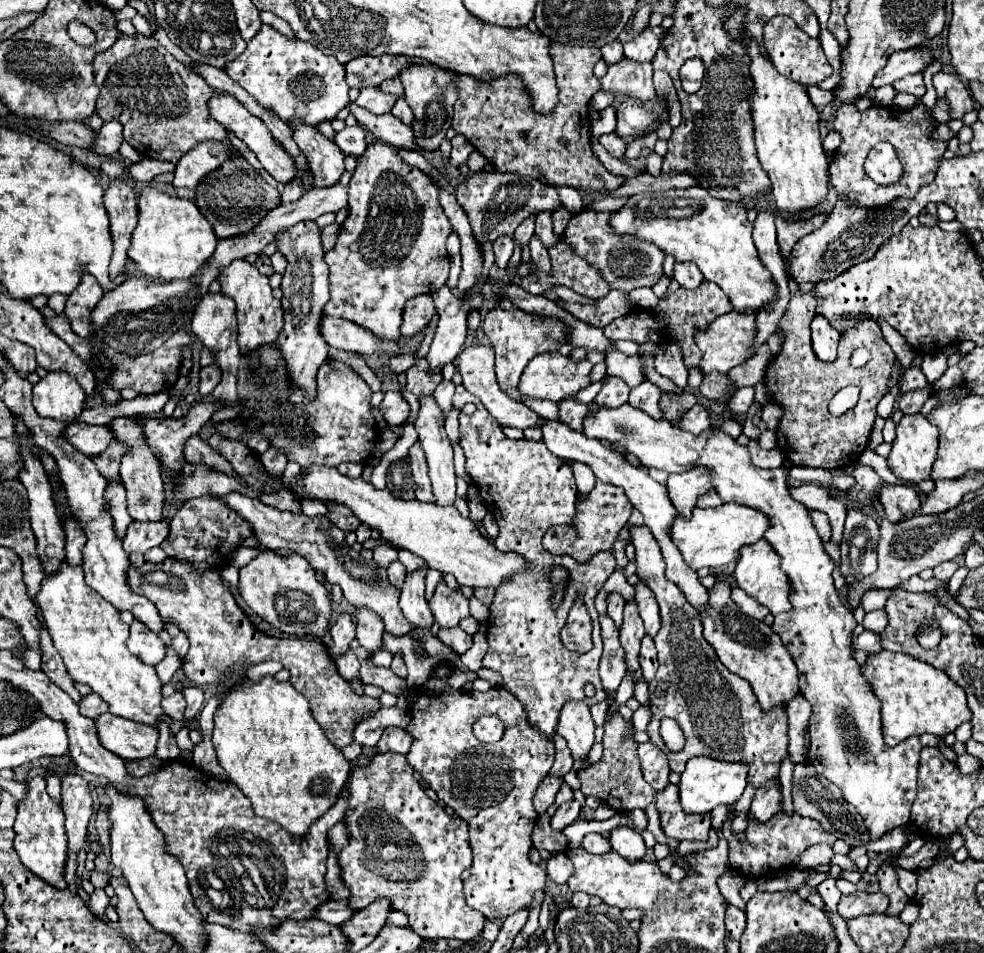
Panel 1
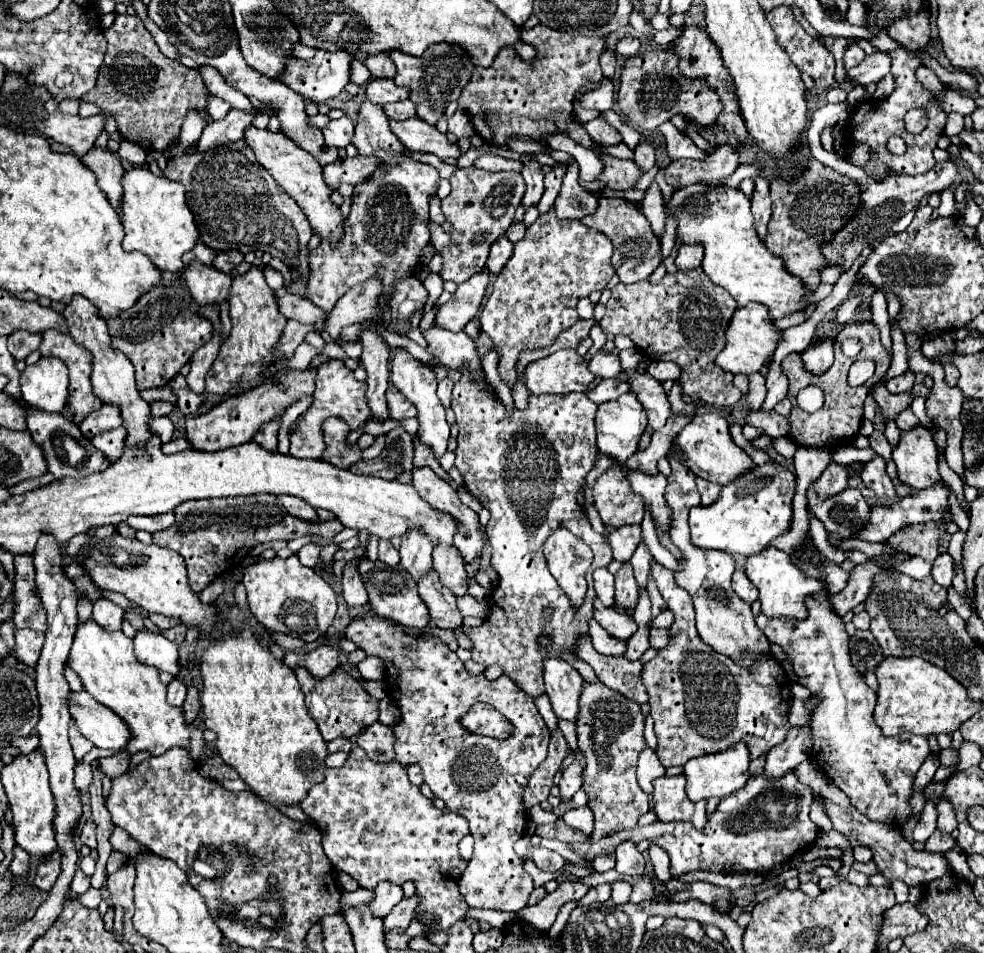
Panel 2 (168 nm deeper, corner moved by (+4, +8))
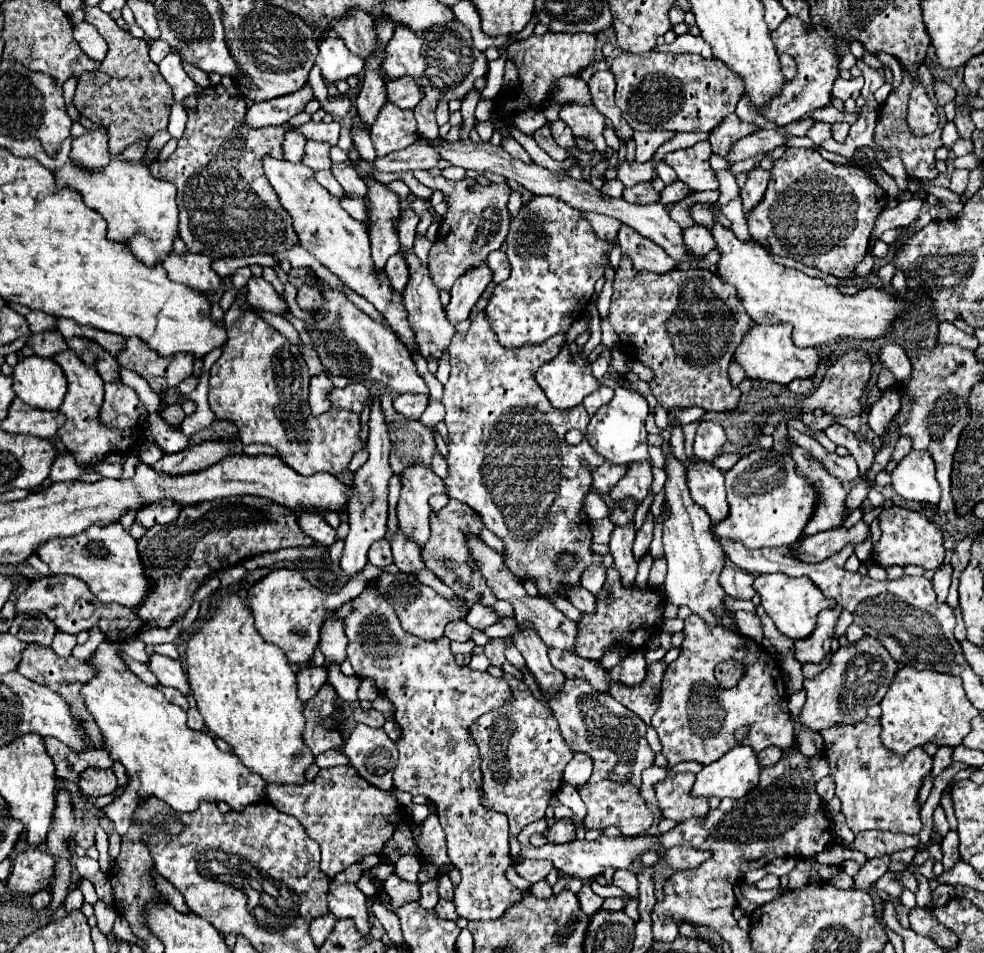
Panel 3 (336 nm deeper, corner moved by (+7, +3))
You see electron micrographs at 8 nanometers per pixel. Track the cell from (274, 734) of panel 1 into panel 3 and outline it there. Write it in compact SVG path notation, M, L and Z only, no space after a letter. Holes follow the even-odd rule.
M224 595L216 603L214 615L192 635L186 645L186 673L208 731L224 739L252 773L258 773L266 783L306 783L304 771L314 763L314 757L302 741L304 715L302 701L296 697L296 673L280 647L266 643L256 633L254 617L238 595Z

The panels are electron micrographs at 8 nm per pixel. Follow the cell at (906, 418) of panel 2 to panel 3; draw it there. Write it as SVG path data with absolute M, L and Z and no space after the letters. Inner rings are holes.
M900 437L900 439L898 439L898 443L894 445L894 451L892 451L892 461L900 463L900 461L902 461L902 459L910 453L910 449L912 449L910 439L908 439L908 437Z

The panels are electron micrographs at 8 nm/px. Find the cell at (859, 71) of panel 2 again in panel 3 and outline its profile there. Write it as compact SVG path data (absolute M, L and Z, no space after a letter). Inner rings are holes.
M856 77L856 79L852 79L852 81L838 79L836 85L834 85L834 89L832 89L832 97L838 97L838 99L846 101L846 99L852 97L854 91L858 93L858 91L862 89L862 85L864 85L864 77Z

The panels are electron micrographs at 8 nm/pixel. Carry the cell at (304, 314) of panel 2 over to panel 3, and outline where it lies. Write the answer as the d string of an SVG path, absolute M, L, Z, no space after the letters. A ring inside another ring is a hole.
M252 275L246 283L246 301L248 305L262 309L262 311L270 311L270 313L288 313L288 305L278 297L278 293L274 291L274 287L264 279L264 277L256 277Z

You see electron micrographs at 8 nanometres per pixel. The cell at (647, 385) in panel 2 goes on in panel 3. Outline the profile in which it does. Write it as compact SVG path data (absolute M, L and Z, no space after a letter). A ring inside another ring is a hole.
M668 457L668 481L666 481L666 507L670 511L670 517L664 521L664 557L668 561L668 575L664 579L664 593L668 597L668 603L674 605L686 605L692 609L692 613L700 615L710 625L718 625L716 617L710 613L710 609L724 607L722 597L726 595L724 589L718 585L720 569L724 567L724 551L714 541L714 535L710 533L712 519L704 509L700 509L692 497L688 497L688 485L682 471L682 465Z

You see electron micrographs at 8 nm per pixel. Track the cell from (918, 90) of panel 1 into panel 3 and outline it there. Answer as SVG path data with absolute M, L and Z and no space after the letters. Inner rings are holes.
M936 81L934 91L936 91L936 101L938 101L938 105L942 105L942 107L944 107L946 103L954 101L954 97L956 97L956 91L954 91L948 83L944 83L944 81Z

